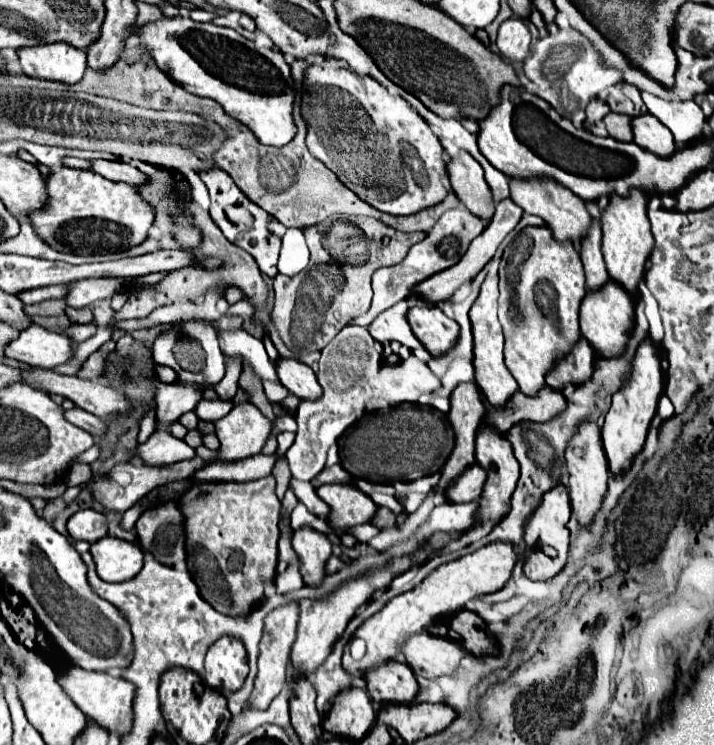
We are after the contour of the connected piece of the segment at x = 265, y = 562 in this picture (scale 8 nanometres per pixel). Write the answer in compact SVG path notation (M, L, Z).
M274 475L248 481L248 483L192 483L182 497L176 501L184 515L184 535L186 535L186 563L192 579L196 581L200 595L224 615L242 615L252 609L264 597L264 579L272 579L278 563L278 521L282 505L276 497Z

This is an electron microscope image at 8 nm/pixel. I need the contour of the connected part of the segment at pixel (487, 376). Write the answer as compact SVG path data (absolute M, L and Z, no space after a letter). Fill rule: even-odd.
M486 275L480 287L480 295L476 297L470 309L472 335L474 335L474 375L486 401L492 405L504 405L510 399L510 395L516 393L518 385L514 377L508 373L508 367L504 365L504 353L502 353L504 337L502 337L502 327L496 313L498 313L498 277Z

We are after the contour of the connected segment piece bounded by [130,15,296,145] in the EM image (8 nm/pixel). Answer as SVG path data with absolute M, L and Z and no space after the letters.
M162 17L142 27L130 27L138 45L150 53L156 65L186 91L218 101L224 111L248 125L260 143L286 145L296 135L292 121L292 75L282 53L256 47L240 33L214 23L196 23L190 17Z

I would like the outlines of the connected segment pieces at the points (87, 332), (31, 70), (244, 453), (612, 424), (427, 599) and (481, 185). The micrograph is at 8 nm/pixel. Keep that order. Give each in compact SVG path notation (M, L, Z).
M70 325L70 329L68 329L68 335L76 341L76 343L80 343L80 341L86 341L88 337L92 337L96 333L96 325Z
M56 41L52 45L34 45L32 49L16 49L20 67L28 77L76 83L86 69L86 53Z
M250 401L234 405L234 409L214 425L220 439L218 459L222 461L238 461L260 453L272 431L270 419Z
M646 337L630 363L630 373L626 383L612 395L612 407L606 413L606 421L602 425L602 441L604 441L604 451L610 463L610 471L614 475L622 473L632 457L642 449L646 441L648 427L656 415L658 409L658 399L664 393L664 381L662 381L662 357L660 349L654 345L650 337Z
M490 543L470 555L440 565L418 587L390 599L376 615L366 619L360 625L360 629L356 629L354 637L366 641L366 655L360 661L352 659L352 655L344 655L342 657L344 669L352 675L364 677L366 669L374 669L376 665L388 659L396 659L400 655L402 643L414 633L426 633L428 627L436 623L438 615L460 611L468 599L502 589L512 573L516 559L518 551L510 543Z
M460 151L460 155L452 157L446 167L452 189L460 197L460 201L474 215L490 221L490 217L494 215L494 203L480 163L468 151Z

